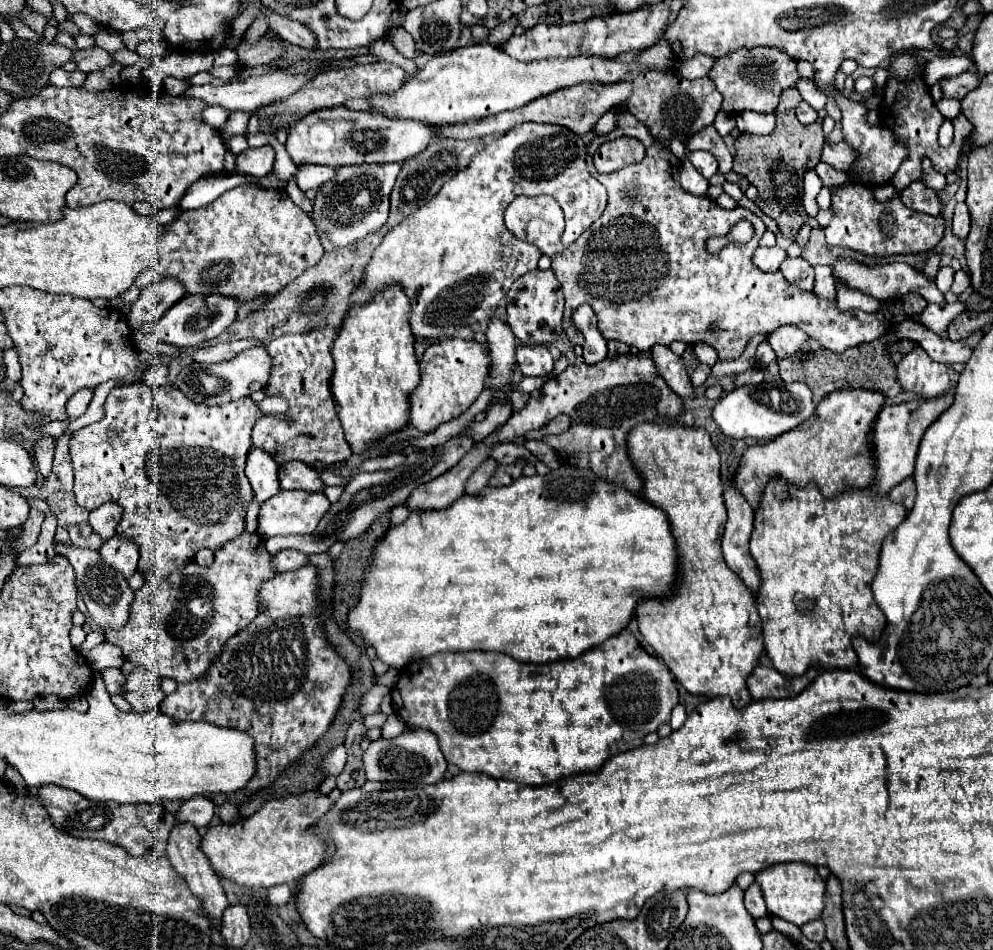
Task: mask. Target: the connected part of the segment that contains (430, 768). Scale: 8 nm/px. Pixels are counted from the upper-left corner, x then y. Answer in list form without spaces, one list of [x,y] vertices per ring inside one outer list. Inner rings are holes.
[[[405,727],[395,739],[377,739],[363,755],[365,773],[369,781],[407,781],[407,783],[435,783],[445,777],[447,761],[439,749],[437,737],[427,729]]]

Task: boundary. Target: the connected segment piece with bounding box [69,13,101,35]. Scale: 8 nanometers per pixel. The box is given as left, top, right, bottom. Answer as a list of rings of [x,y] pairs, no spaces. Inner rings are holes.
[[[83,13],[69,15],[69,21],[73,21],[81,29],[81,33],[85,33],[85,35],[93,35],[93,33],[99,33],[101,31],[101,25],[95,23],[91,17],[87,17]]]

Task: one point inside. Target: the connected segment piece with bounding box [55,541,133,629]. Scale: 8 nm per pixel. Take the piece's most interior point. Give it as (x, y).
(106, 593)

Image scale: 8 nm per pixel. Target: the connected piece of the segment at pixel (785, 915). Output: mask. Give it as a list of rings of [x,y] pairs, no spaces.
[[[777,863],[773,867],[767,867],[755,875],[755,881],[759,883],[767,909],[771,915],[777,915],[797,927],[805,925],[811,919],[817,919],[823,909],[823,893],[825,893],[825,881],[819,877],[817,869],[809,863]]]

